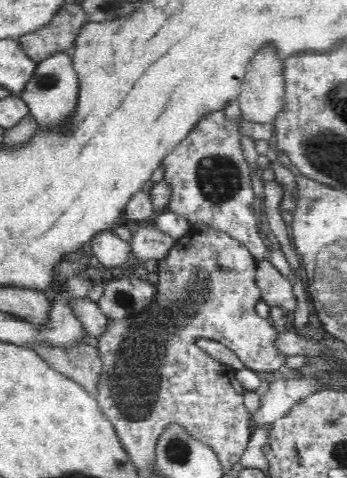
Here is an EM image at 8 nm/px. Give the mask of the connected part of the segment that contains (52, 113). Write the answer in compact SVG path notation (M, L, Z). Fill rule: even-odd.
M55 51L37 63L34 76L27 82L26 88L19 94L28 105L40 127L50 127L71 118L78 100L79 78L73 67L72 55L67 51Z

